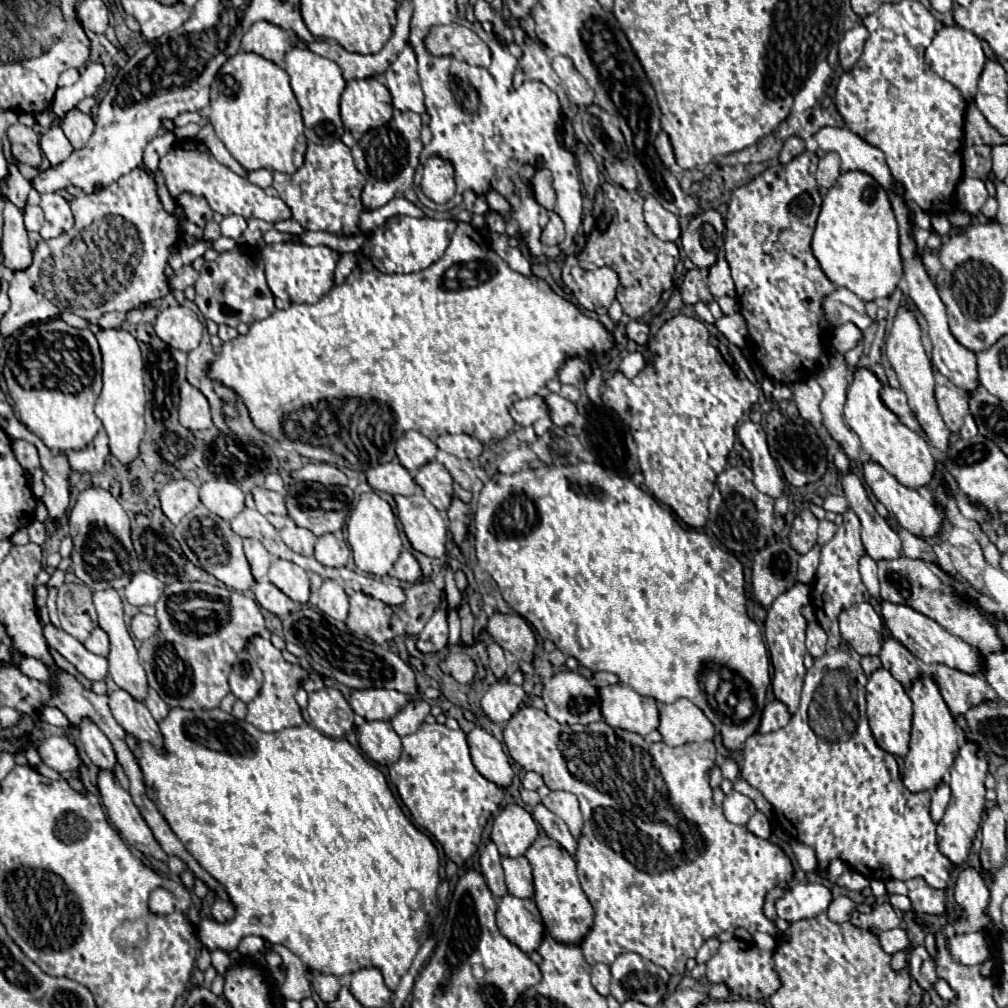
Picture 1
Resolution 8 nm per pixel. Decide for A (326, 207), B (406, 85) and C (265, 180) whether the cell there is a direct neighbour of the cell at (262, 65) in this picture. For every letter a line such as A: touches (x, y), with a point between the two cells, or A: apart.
A: touches (298, 168)
B: apart
C: touches (261, 169)

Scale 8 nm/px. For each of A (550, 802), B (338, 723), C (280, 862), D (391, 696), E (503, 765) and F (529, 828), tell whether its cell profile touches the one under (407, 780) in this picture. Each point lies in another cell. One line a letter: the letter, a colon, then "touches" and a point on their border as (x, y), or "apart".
A: apart
B: apart
C: touches (423, 831)
D: apart
E: touches (476, 768)
F: touches (496, 814)

